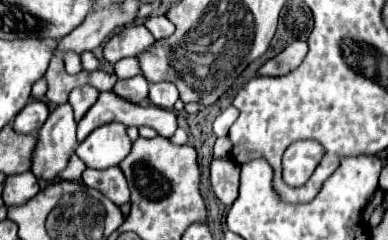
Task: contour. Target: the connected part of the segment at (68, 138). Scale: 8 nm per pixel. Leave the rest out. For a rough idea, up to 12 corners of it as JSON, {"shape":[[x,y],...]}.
{"shape":[[70,103],[40,129],[30,171],[56,179],[76,145]]}

